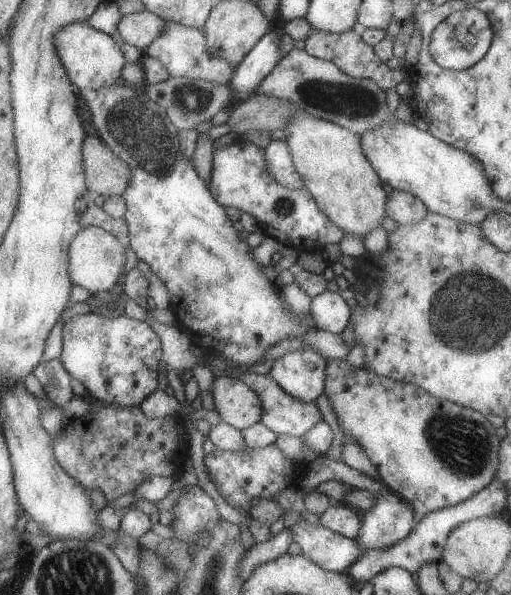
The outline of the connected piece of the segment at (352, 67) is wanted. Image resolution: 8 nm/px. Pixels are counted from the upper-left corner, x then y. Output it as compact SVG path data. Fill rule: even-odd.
M357 29L344 31L343 33L329 33L321 30L313 30L313 33L305 40L305 51L313 57L329 60L335 63L343 73L351 77L371 79L381 89L393 89L405 79L405 69L389 69L387 63L381 61L375 53L374 47L367 45L357 32Z

